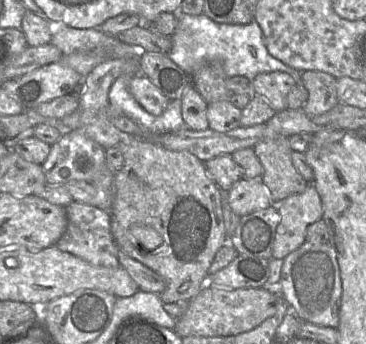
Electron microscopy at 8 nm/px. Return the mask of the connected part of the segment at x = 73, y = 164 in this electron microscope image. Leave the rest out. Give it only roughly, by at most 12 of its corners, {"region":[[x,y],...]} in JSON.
{"region":[[64,131],[42,164],[50,185],[91,182],[106,150]]}

